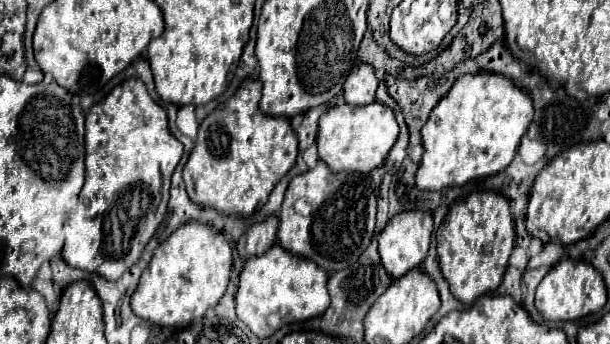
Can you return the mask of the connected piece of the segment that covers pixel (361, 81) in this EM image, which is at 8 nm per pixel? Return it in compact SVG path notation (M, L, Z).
M361 64L345 80L345 86L343 86L345 102L351 106L371 104L375 100L377 84L379 84L379 80L375 76L375 68L371 64Z

